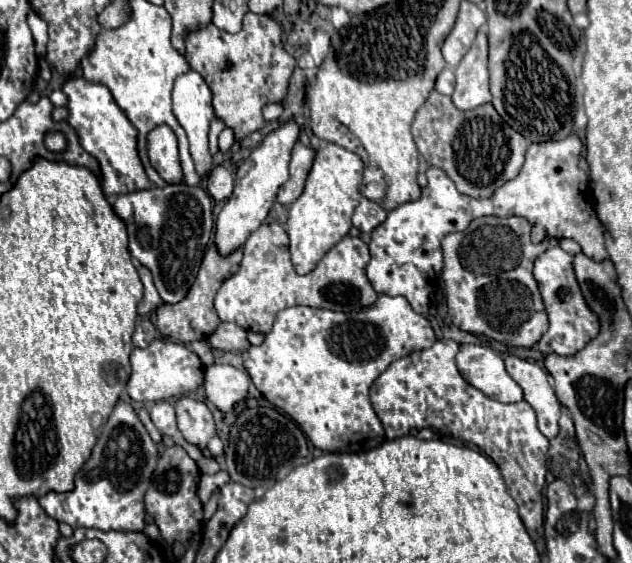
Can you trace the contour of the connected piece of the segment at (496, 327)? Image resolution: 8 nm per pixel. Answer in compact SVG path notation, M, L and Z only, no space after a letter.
M479 217L473 219L465 231L449 233L441 241L445 257L441 279L445 283L447 307L455 327L473 335L483 335L509 347L531 347L541 339L541 335L549 327L549 321L545 305L541 301L541 293L537 289L537 281L533 277L533 261L537 259L537 255L549 249L549 237L545 237L539 245L533 245L529 233L531 225L523 217Z

